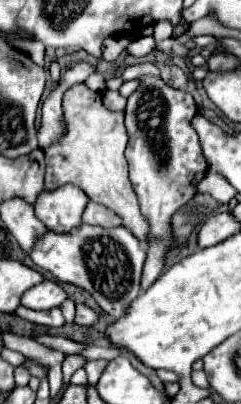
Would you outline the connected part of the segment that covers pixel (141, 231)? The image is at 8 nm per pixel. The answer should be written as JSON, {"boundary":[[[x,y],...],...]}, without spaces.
{"boundary":[[[78,84],[76,88],[70,88],[64,94],[62,100],[62,110],[64,110],[64,126],[66,126],[66,134],[56,140],[56,144],[52,144],[52,148],[46,148],[46,174],[44,174],[44,190],[54,190],[60,188],[64,184],[74,184],[80,190],[86,192],[86,196],[98,204],[104,204],[106,208],[110,208],[112,212],[116,212],[122,220],[124,226],[140,240],[146,242],[146,234],[148,234],[148,222],[144,220],[144,216],[138,210],[138,200],[136,194],[132,192],[132,184],[128,178],[128,164],[124,158],[124,148],[128,142],[126,136],[126,128],[124,128],[124,112],[112,112],[104,106],[102,102],[102,92],[92,92],[90,88],[86,88],[84,84]]]}

